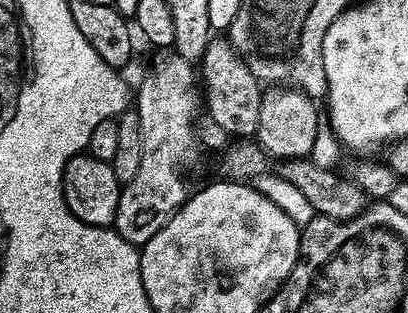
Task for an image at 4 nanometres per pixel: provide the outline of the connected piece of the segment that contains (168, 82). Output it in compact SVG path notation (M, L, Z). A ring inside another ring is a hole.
M171 51L166 55L159 55L159 58L151 65L151 70L147 73L147 78L139 85L139 130L143 136L143 154L141 155L141 168L137 175L128 185L122 186L115 212L114 230L120 233L126 241L136 247L142 247L173 215L182 208L188 201L189 190L187 191L187 169L191 169L199 161L199 151L201 152L200 137L197 132L197 116L195 112L200 112L201 97L195 89L197 85L197 69L190 61L180 57L178 53Z

